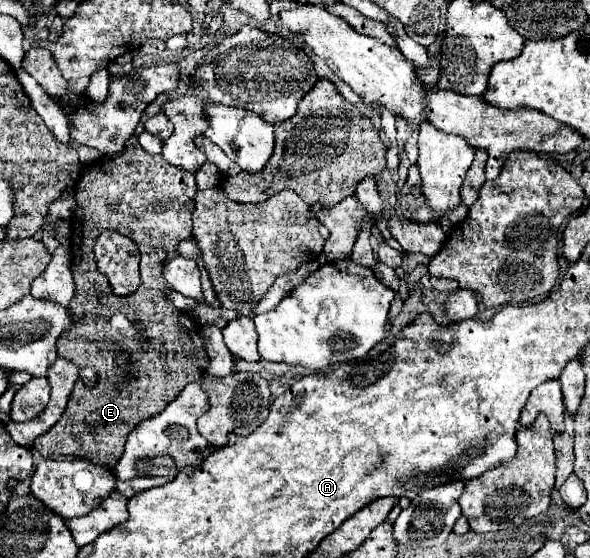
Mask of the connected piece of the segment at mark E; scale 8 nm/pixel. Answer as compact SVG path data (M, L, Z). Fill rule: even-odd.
M132 136L118 156L104 156L98 162L98 170L94 164L86 166L80 180L76 182L76 210L70 218L72 234L70 234L70 250L72 250L72 274L76 282L76 296L72 298L68 312L77 317L73 326L60 334L56 342L56 350L60 358L70 360L74 366L94 366L98 370L98 386L88 390L82 380L78 378L74 384L74 390L70 394L66 412L58 420L52 430L48 430L44 436L40 436L34 442L34 450L48 458L48 456L74 456L84 458L92 464L100 464L106 468L112 468L116 460L120 458L120 452L124 450L128 434L144 420L148 420L154 414L160 414L174 398L180 396L180 392L192 382L198 380L210 360L208 352L204 348L204 336L202 326L192 318L190 312L178 310L172 300L168 298L170 284L164 280L162 270L164 264L178 258L178 244L182 240L194 240L192 236L192 210L194 210L194 196L196 196L196 178L194 172L180 170L172 164L168 164L162 156L150 156L140 148L136 142L136 136ZM106 228L118 230L120 234L130 236L140 252L140 276L142 284L138 286L136 294L132 294L132 300L124 300L120 296L114 296L108 280L96 270L94 262L94 242L98 234ZM118 352L124 352L130 356L130 364L120 366L116 364Z

